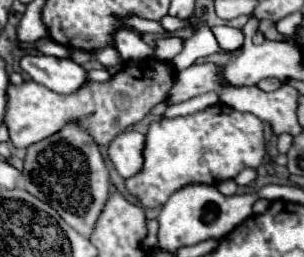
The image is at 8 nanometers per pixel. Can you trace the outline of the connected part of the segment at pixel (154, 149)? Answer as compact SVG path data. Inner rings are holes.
M215 104L201 112L181 116L181 118L161 118L149 126L145 140L145 164L139 174L127 180L127 190L135 194L145 208L155 208L167 202L167 198L187 186L187 184L219 184L221 180L235 178L243 168L257 168L265 156L265 138L263 138L263 122L253 114L231 110L225 104Z

